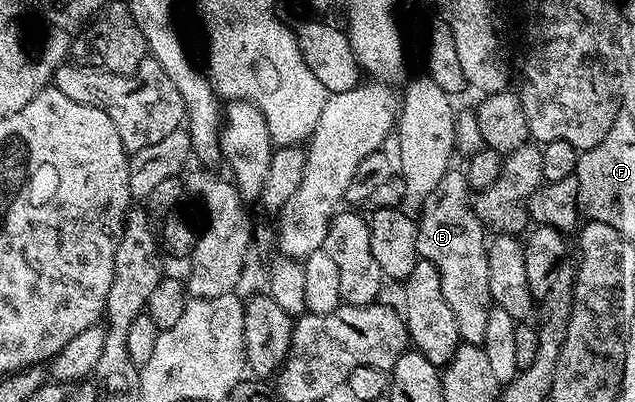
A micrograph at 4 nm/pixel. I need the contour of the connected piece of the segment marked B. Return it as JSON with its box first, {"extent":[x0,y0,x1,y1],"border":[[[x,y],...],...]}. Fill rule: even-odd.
{"extent":[416,169,491,346],"border":[[[450,169],[445,172],[443,178],[439,179],[438,186],[427,195],[417,214],[416,249],[422,260],[431,263],[435,271],[439,271],[439,279],[443,283],[443,299],[447,299],[447,307],[451,307],[451,312],[455,315],[455,324],[459,327],[462,342],[483,346],[483,335],[487,335],[487,315],[491,308],[487,279],[487,233],[474,213],[472,198],[472,190],[462,170]]]}

